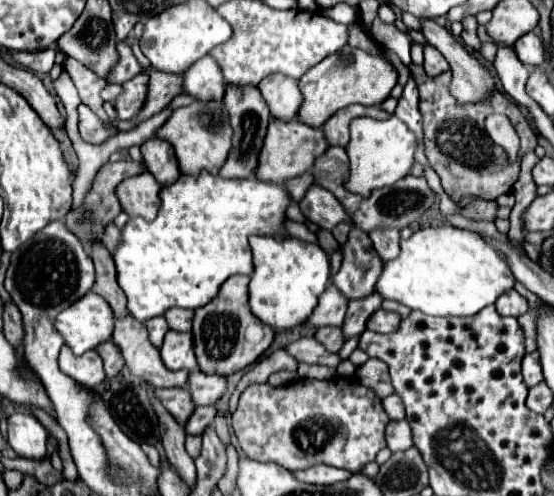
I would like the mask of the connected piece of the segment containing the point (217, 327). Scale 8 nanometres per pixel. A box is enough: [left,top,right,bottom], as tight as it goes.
[193,276,275,376]

